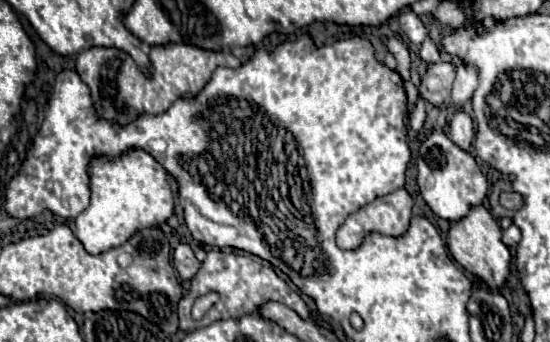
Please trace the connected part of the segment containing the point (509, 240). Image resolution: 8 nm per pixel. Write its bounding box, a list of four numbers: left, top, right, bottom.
[502,225,520,249]

